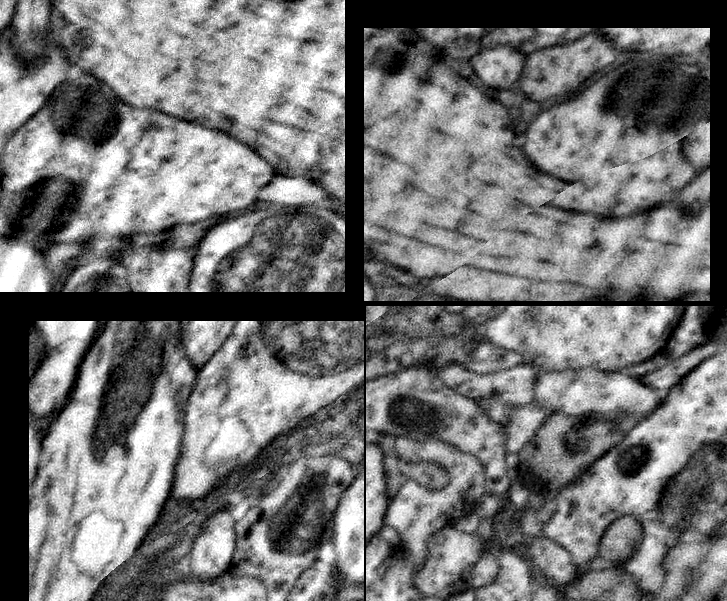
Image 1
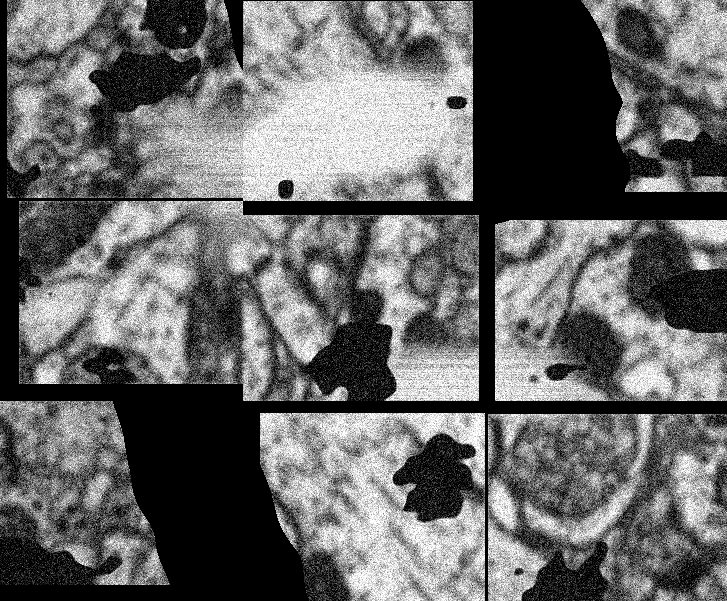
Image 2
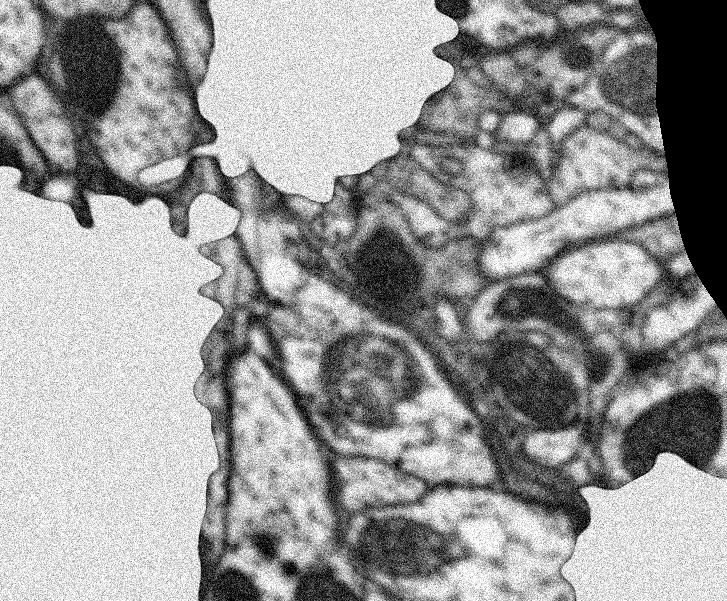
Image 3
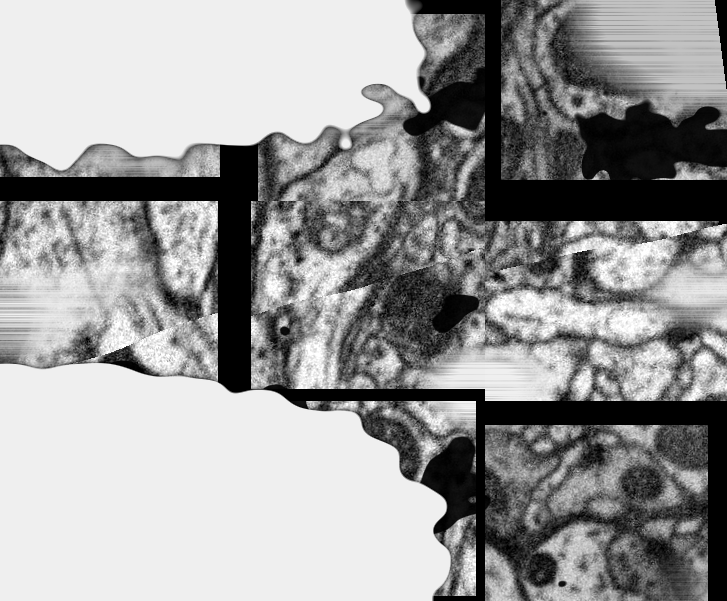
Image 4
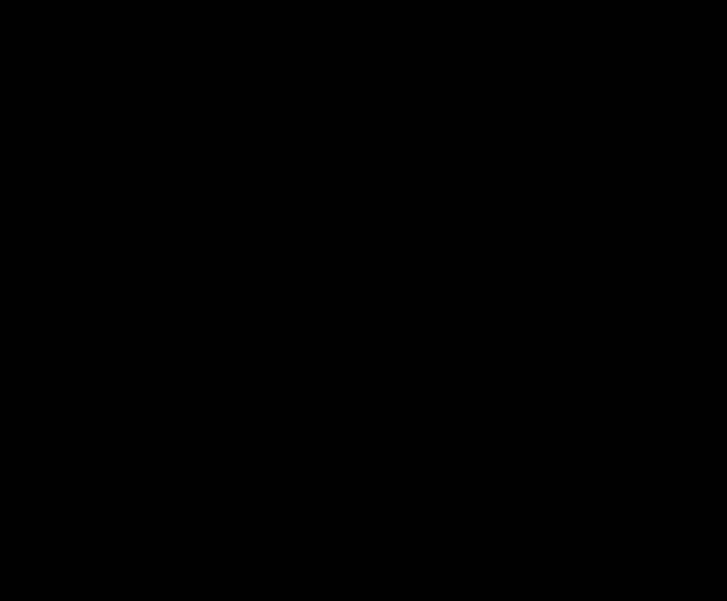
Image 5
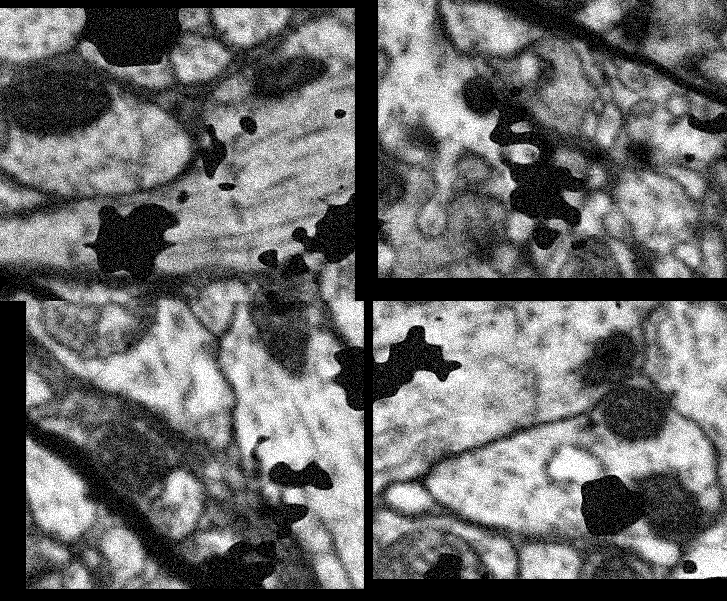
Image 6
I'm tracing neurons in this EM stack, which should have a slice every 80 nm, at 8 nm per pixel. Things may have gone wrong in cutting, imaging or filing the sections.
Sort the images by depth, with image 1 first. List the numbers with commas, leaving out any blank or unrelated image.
1, 2, 6, 3, 4

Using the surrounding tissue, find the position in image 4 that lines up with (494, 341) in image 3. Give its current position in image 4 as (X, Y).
(466, 212)

